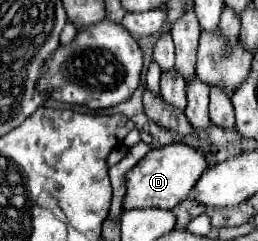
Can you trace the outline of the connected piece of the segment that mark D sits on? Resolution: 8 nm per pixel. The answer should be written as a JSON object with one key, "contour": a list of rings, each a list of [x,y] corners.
{"contour":[[[172,143],[168,147],[152,149],[126,173],[126,195],[122,209],[172,209],[188,197],[188,191],[196,185],[196,179],[200,179],[204,169],[204,155],[200,155],[194,147]]]}

